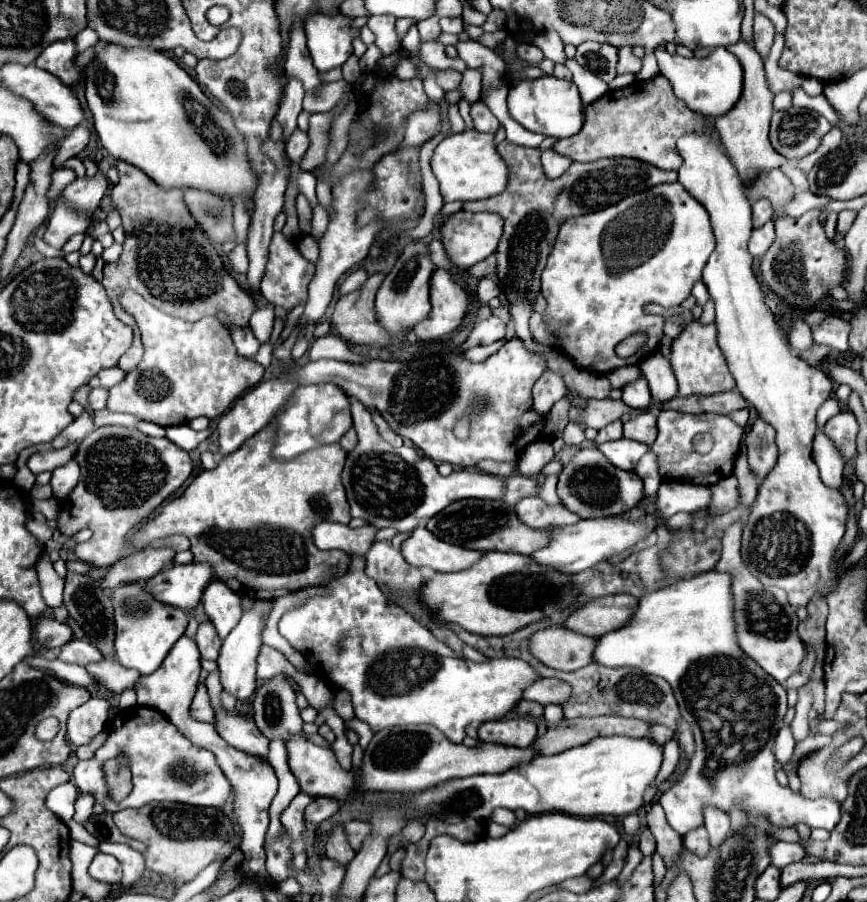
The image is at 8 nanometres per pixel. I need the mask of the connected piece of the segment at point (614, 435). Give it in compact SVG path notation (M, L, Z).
M615 420L611 424L607 424L605 428L599 430L597 438L595 438L595 444L601 444L601 442L607 442L607 440L617 440L623 436L623 430L621 430L621 420Z

